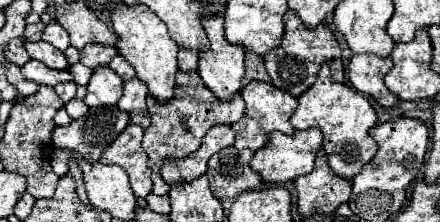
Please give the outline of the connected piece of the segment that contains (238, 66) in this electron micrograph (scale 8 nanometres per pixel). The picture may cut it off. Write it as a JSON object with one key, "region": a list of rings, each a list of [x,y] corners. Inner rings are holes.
{"region":[[[204,18],[204,30],[210,38],[210,50],[200,54],[198,74],[204,84],[222,102],[230,100],[244,82],[244,50],[240,46],[230,46],[224,38],[224,18]]]}

